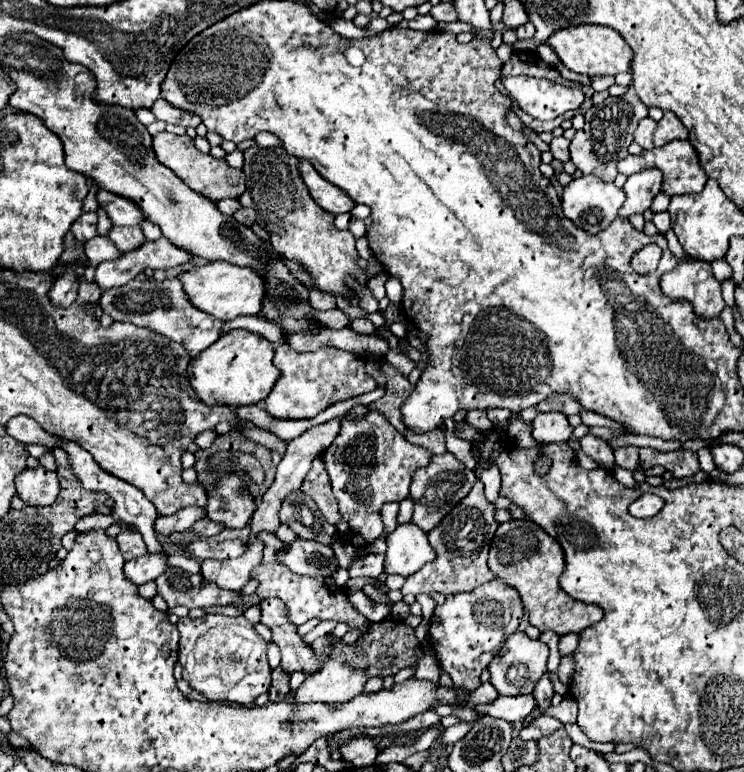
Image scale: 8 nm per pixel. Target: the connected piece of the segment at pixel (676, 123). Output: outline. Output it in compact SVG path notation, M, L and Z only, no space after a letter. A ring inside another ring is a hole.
M664 110L664 116L658 122L658 128L654 132L654 146L664 146L676 138L682 138L682 140L688 138L688 130L670 110Z

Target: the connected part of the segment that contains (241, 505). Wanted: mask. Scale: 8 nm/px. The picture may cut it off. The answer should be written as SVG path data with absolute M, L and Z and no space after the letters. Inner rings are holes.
M228 472L228 476L222 476L214 490L208 494L208 518L214 522L220 522L224 528L242 528L250 522L252 512L256 510L256 500L250 494L246 482L244 482L244 474L242 472Z

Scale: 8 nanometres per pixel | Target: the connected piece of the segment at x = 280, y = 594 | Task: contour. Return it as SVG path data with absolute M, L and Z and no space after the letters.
M260 532L260 540L264 542L264 558L262 564L258 568L252 570L254 580L258 580L258 596L260 598L280 598L288 610L288 620L292 624L304 624L310 618L318 618L318 620L336 620L336 622L346 622L348 630L360 630L360 636L366 634L372 626L372 622L368 622L358 610L352 608L352 604L348 602L346 590L336 586L332 578L312 578L312 576L300 576L288 568L284 568L276 556L278 552L282 552L288 544L278 540L274 534L270 532Z

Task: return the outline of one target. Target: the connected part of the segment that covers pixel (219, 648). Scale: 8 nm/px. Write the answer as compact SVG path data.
M208 614L208 616L196 618L196 620L186 616L176 624L176 628L180 632L178 660L184 666L184 680L190 684L190 688L198 690L208 700L234 702L234 704L242 704L242 706L252 706L256 696L260 696L268 690L272 670L266 662L266 642L244 616L230 618L230 616L222 616L222 614L214 614L214 616Z

